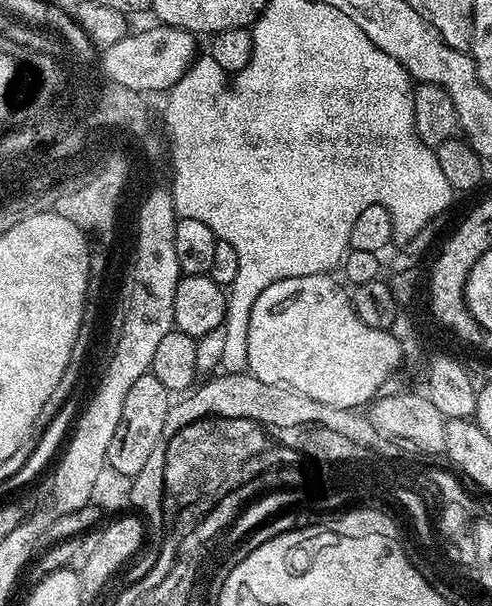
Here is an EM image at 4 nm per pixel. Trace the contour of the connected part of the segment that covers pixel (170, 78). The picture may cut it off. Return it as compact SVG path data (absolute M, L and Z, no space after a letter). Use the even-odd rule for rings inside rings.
M154 24L151 30L142 30L139 34L127 33L120 44L112 44L105 47L100 54L100 70L103 70L109 81L126 88L136 89L141 92L150 90L169 91L188 72L188 68L194 62L195 35L187 30L181 30L175 26L163 26Z

